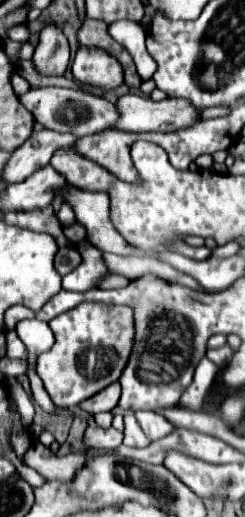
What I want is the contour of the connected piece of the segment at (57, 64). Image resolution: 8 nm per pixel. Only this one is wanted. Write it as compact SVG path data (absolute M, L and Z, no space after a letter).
M49 22L41 30L33 62L37 70L45 76L61 76L67 70L69 44L63 30L55 22Z

